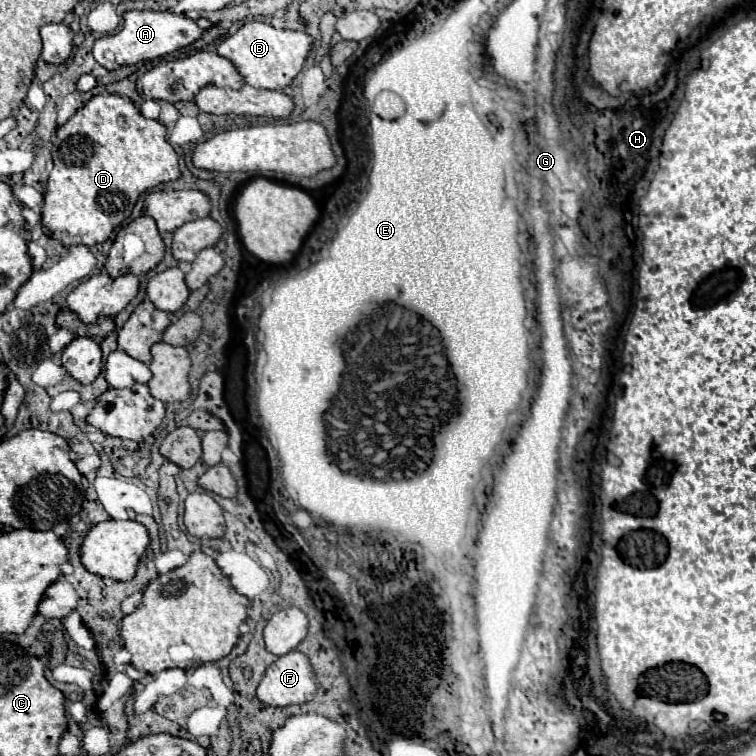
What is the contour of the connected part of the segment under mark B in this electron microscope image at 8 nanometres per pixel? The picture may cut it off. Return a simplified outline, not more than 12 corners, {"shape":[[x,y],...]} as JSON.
{"shape":[[249,21],[217,45],[245,85],[281,91],[313,37]]}

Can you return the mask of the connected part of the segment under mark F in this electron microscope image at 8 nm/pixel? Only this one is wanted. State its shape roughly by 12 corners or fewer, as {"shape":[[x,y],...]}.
{"shape":[[291,651],[267,667],[257,699],[287,707],[313,699],[307,657]]}

